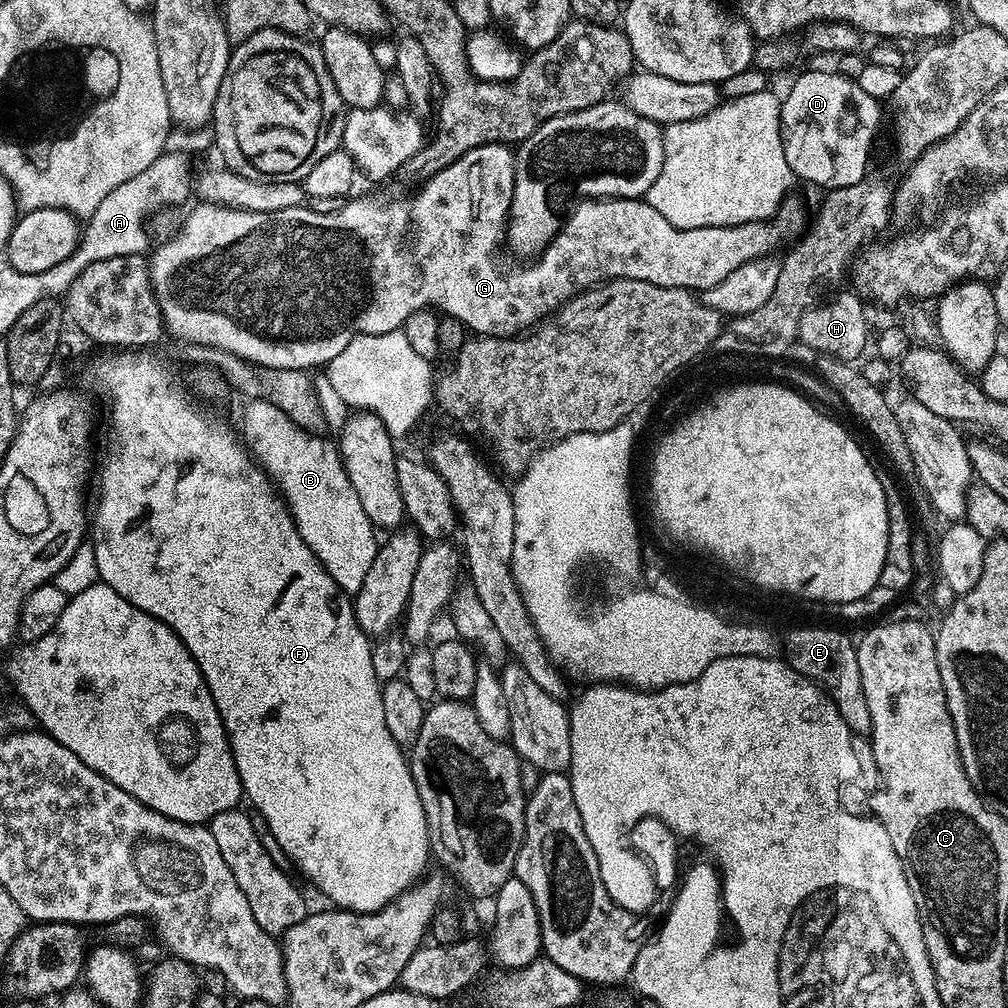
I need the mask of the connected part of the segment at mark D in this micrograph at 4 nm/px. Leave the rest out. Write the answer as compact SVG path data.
M810 70L802 73L792 84L788 94L784 94L780 106L780 133L782 134L783 154L793 175L816 184L820 190L831 190L842 186L854 186L869 171L868 151L872 139L880 128L881 101L862 94L851 75L839 76L836 72Z

